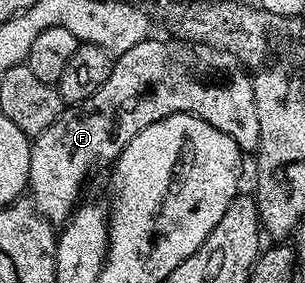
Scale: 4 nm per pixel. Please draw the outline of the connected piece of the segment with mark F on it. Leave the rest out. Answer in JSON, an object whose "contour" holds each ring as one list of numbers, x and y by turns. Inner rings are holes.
{"contour":[[180,38,155,39,137,42,137,46,125,50,125,54,114,57,111,77,105,86,85,102,64,107,57,122,34,137,27,179,29,200,35,211,52,226,62,226,71,219,73,209,80,203,79,191,91,167,106,152,118,153,121,146,145,130,145,126,166,116,189,112,232,136,244,153,254,153,258,149,261,126,257,122,257,102,253,102,255,86,252,77,246,71,238,70,220,84,202,84,195,80,199,75,233,71,237,68,234,57,213,46,188,43],[155,80,167,80,167,88]]}

